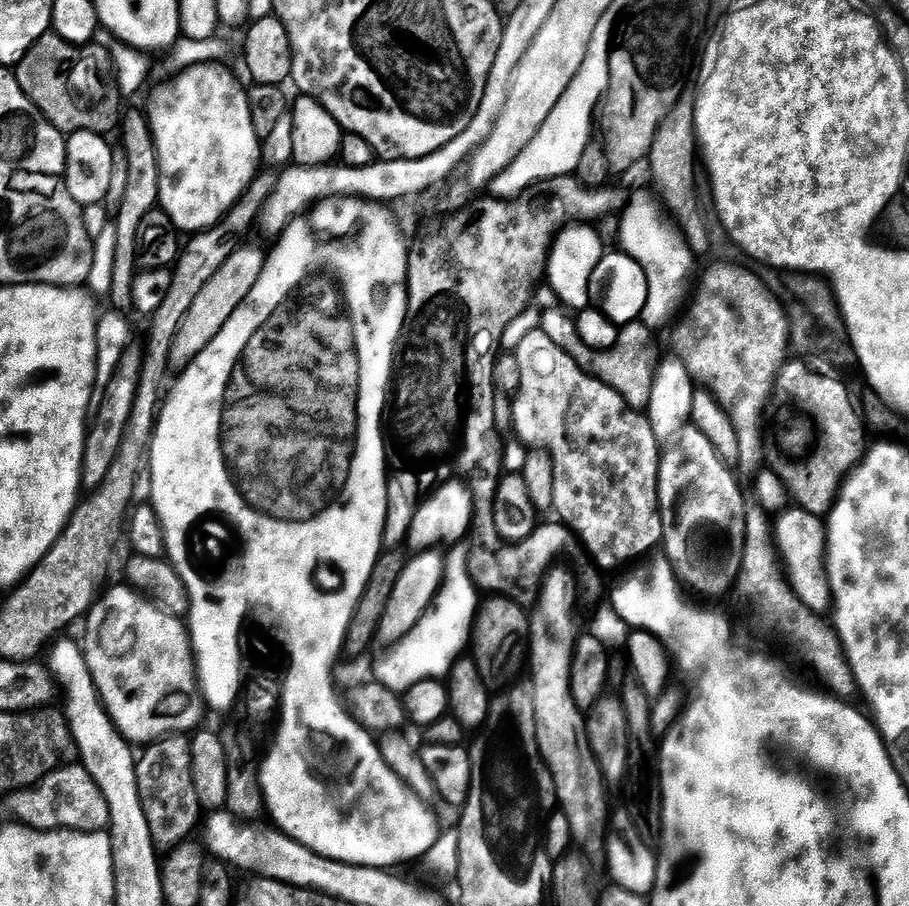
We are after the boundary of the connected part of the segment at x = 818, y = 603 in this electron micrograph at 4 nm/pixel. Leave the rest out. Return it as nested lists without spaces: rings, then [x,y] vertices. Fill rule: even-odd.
[[[789,507],[775,517],[774,539],[783,571],[797,601],[801,605],[805,604],[809,613],[827,613],[832,602],[832,591],[828,585],[826,567],[828,534],[825,521],[803,508]]]

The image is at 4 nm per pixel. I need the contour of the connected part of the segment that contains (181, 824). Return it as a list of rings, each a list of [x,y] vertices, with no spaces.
[[[158,740],[143,749],[136,765],[136,773],[140,782],[140,796],[143,798],[144,809],[152,826],[152,836],[161,849],[171,850],[178,844],[185,843],[188,836],[201,823],[202,805],[198,794],[194,794],[196,778],[190,778],[192,754],[184,754],[184,764],[174,764],[168,754],[168,744]]]

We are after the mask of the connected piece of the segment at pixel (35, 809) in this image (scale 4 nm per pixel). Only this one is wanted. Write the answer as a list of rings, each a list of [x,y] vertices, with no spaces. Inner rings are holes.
[[[61,766],[42,778],[33,788],[10,792],[3,797],[4,812],[17,825],[38,832],[86,832],[105,831],[112,822],[112,810],[98,782],[90,778],[83,766]]]

